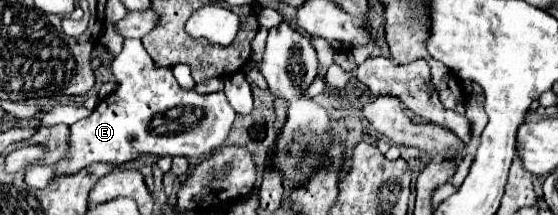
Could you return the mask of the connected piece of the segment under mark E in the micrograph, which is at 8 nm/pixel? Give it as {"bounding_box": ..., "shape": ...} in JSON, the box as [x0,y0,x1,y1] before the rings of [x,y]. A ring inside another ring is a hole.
{"bounding_box":[24,39,234,189],"shape":[[[124,39],[122,53],[112,61],[112,73],[118,89],[102,99],[90,117],[70,125],[68,157],[54,167],[30,167],[24,181],[34,189],[44,189],[58,173],[76,173],[90,163],[108,161],[122,165],[136,159],[140,153],[170,155],[198,159],[220,149],[234,123],[234,109],[224,93],[200,95],[194,89],[182,89],[170,67],[154,65],[140,39]]]}

